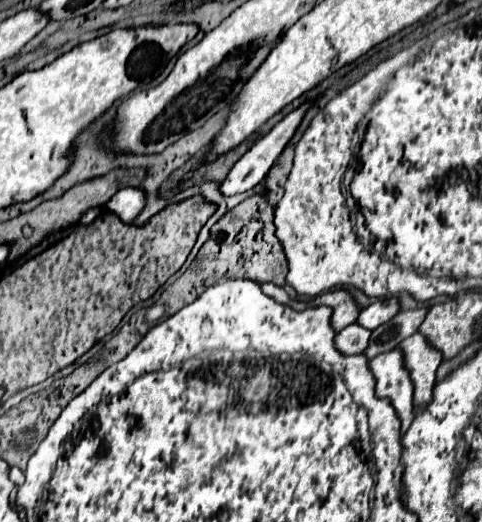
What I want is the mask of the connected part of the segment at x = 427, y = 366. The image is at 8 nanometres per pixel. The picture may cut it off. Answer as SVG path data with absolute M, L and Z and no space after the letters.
M421 333L407 337L407 341L399 345L399 349L405 357L405 367L411 373L411 381L415 387L413 407L415 407L415 413L419 413L419 409L425 409L427 403L431 403L433 399L435 371L441 365L443 357L427 343L427 339Z

